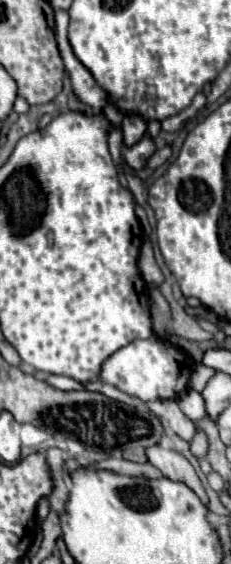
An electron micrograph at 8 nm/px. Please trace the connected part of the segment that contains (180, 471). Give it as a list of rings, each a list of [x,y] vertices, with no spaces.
[[[157,444],[149,446],[145,452],[147,452],[149,464],[153,464],[155,468],[159,468],[165,478],[185,482],[203,500],[203,504],[207,504],[207,494],[203,490],[203,486],[201,486],[195,470],[193,470],[193,466],[189,464],[189,460],[185,456],[181,456],[179,452],[161,448]]]

